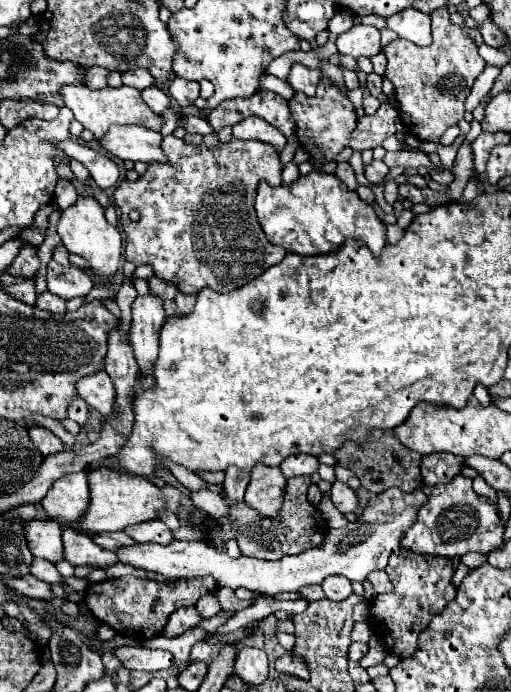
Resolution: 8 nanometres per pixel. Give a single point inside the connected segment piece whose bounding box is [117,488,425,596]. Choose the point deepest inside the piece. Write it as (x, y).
(355, 550)

